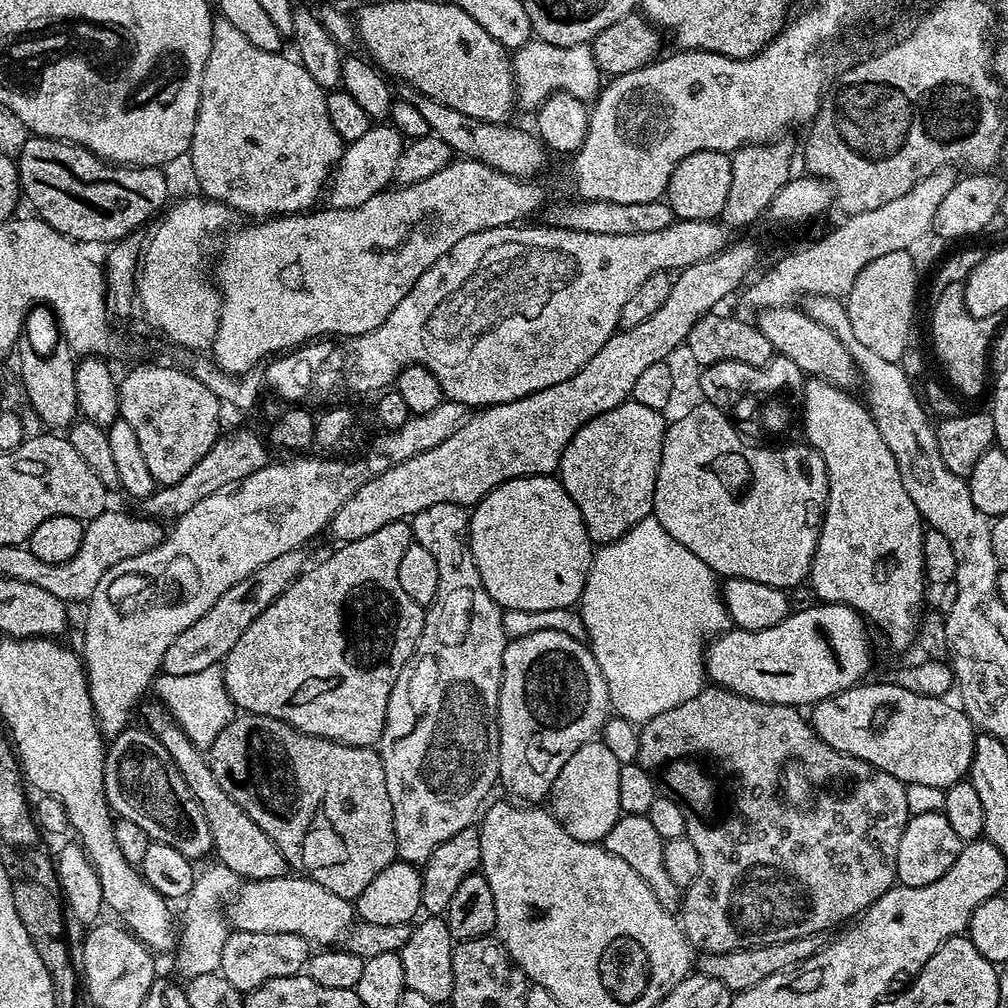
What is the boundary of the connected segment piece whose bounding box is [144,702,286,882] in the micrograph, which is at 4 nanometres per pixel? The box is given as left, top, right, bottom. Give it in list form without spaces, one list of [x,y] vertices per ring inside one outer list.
[[[153,703],[144,716],[145,722],[148,723],[145,724],[147,731],[156,736],[158,742],[162,742],[162,746],[166,746],[166,752],[174,758],[174,764],[178,766],[182,778],[186,778],[190,794],[194,794],[198,806],[202,806],[202,814],[206,814],[206,822],[210,826],[215,859],[226,865],[244,882],[269,880],[285,875],[284,856],[278,850],[278,846],[274,846],[272,839],[262,830],[262,826],[258,826],[258,822],[254,822],[254,818],[250,818],[250,814],[246,814],[246,810],[242,810],[242,806],[238,806],[238,802],[234,802],[234,798],[230,798],[230,794],[222,790],[218,778],[214,778],[214,770],[210,770],[207,755],[202,749],[187,737],[159,703]]]

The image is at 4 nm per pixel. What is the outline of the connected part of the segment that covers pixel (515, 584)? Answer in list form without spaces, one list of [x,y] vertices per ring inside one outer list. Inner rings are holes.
[[[555,475],[514,478],[490,490],[471,509],[468,537],[482,586],[486,586],[486,594],[490,594],[501,609],[554,610],[559,613],[571,604],[572,607],[579,605],[592,565],[594,545],[578,506],[574,506],[574,498],[566,494]]]

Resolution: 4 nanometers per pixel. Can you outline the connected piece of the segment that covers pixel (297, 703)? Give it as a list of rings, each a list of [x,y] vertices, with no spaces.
[[[408,520],[390,522],[382,526],[382,530],[374,530],[374,534],[366,534],[366,538],[341,543],[337,552],[330,553],[325,560],[320,560],[317,564],[315,561],[277,600],[270,602],[270,606],[266,606],[266,610],[262,610],[262,614],[258,614],[258,618],[254,618],[254,622],[246,626],[242,638],[234,642],[234,650],[230,650],[228,657],[222,661],[225,688],[235,707],[244,714],[269,716],[281,720],[308,736],[317,736],[363,748],[379,745],[380,735],[386,722],[386,706],[390,702],[390,690],[394,690],[394,682],[398,674],[402,674],[406,662],[411,660],[418,638],[424,629],[425,609],[418,602],[414,602],[414,598],[408,597],[406,590],[402,590],[398,582],[398,562],[402,562],[402,554],[406,554],[406,550],[412,543],[414,543],[412,525]]]

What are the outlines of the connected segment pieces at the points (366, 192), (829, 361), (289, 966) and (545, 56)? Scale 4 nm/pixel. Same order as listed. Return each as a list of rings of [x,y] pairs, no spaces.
[[[384,122],[373,123],[372,128],[366,130],[366,134],[362,134],[362,138],[351,141],[345,147],[327,185],[327,207],[357,208],[362,206],[362,202],[370,202],[374,194],[383,192],[395,179],[398,158],[404,153],[405,143],[405,137]]]
[[[785,306],[782,308],[765,308],[759,313],[758,318],[755,317],[754,323],[756,327],[762,330],[762,334],[770,342],[773,353],[790,358],[790,362],[794,362],[794,366],[798,366],[809,377],[817,380],[829,380],[835,388],[845,390],[851,389],[852,383],[857,383],[858,373],[856,371],[856,363],[852,360],[848,348],[842,346],[841,342],[832,332],[826,330],[818,321],[810,318],[807,311],[801,310],[796,306]]]
[[[233,931],[226,938],[226,946],[222,946],[219,973],[226,978],[226,982],[230,982],[230,986],[247,994],[274,978],[301,975],[305,971],[309,955],[309,940],[298,934]]]
[[[533,38],[515,49],[511,62],[512,77],[516,83],[516,99],[521,109],[524,107],[535,110],[556,92],[572,94],[574,98],[588,102],[602,87],[602,73],[588,44],[567,48]]]

